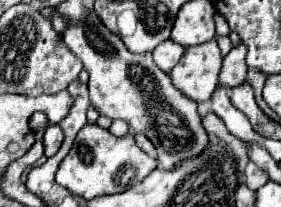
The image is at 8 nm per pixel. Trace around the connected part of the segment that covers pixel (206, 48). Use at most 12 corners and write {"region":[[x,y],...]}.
{"region":[[216,41],[188,47],[170,79],[188,99],[208,101],[222,55]]}

